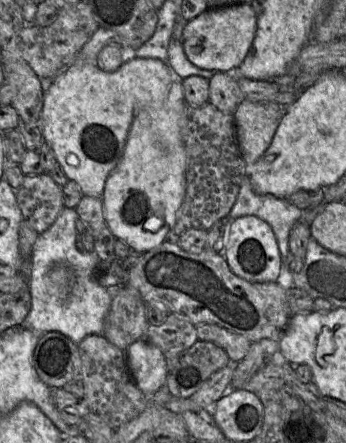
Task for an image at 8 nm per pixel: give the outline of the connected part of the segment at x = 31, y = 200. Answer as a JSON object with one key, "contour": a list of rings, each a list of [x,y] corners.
{"contour":[[[48,173],[24,177],[21,187],[16,191],[16,201],[22,217],[38,234],[47,230],[64,208],[62,188]]]}

